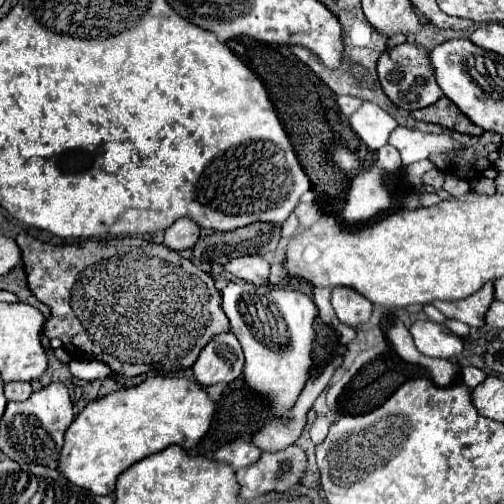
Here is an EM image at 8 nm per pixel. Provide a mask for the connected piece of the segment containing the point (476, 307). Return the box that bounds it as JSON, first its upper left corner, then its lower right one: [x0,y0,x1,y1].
[432,282,494,326]

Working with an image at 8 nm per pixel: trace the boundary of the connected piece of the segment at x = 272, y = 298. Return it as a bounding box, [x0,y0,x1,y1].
[222,282,318,418]

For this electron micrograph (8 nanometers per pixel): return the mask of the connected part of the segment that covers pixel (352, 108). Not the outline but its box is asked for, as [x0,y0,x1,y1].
[337,96,362,118]

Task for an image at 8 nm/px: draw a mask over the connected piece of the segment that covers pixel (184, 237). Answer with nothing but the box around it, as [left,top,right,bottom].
[164,218,200,250]

